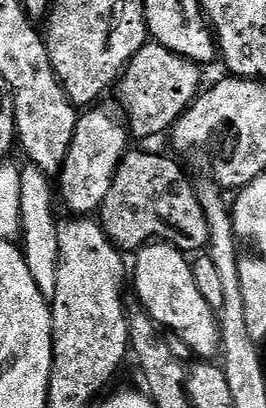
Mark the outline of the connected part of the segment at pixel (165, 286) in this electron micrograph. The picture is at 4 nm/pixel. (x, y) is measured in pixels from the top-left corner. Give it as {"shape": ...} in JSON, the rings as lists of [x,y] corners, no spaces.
{"shape":[[[150,242],[135,251],[136,267],[131,267],[130,282],[136,285],[135,297],[145,312],[151,316],[157,327],[169,326],[200,360],[217,357],[220,345],[220,324],[217,311],[208,303],[206,295],[196,283],[196,274],[187,262],[185,251],[168,242]]]}

